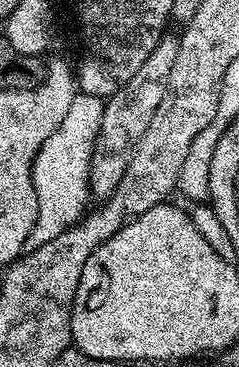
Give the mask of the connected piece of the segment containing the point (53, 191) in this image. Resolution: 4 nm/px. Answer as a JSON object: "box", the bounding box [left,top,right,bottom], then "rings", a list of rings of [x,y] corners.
{"box":[27,92,104,247],"rings":[[[76,92],[71,110],[61,119],[57,131],[45,139],[31,164],[31,182],[37,195],[37,215],[27,245],[36,247],[57,239],[80,220],[83,200],[88,200],[87,176],[91,170],[91,152],[99,139],[104,102],[88,93]]]}

